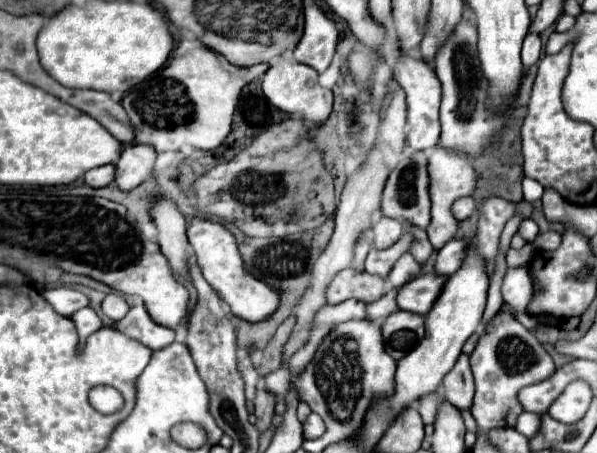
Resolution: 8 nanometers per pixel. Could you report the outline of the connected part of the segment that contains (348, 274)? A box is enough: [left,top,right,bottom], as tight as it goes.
[327,267,385,303]

